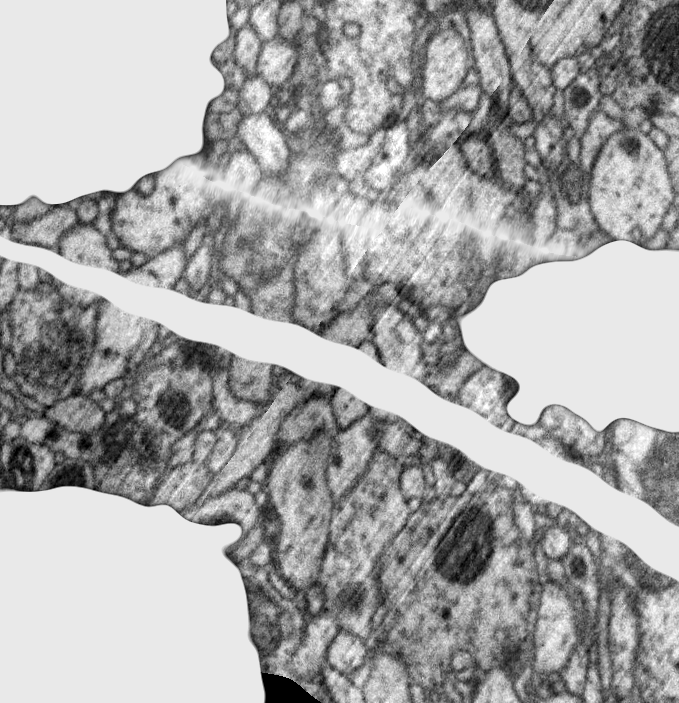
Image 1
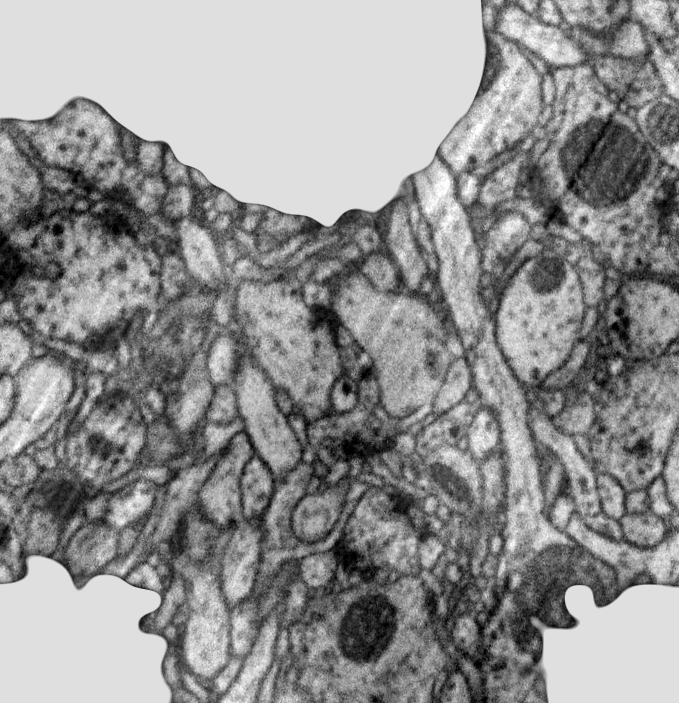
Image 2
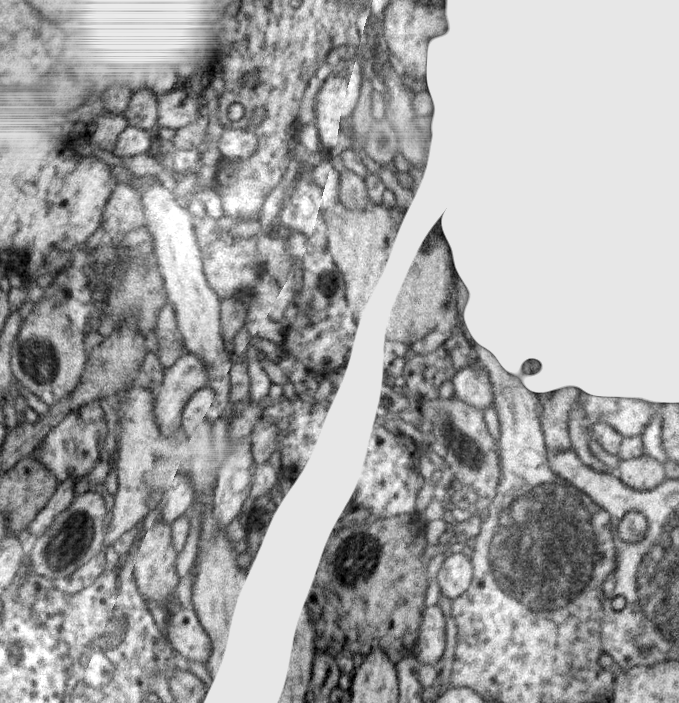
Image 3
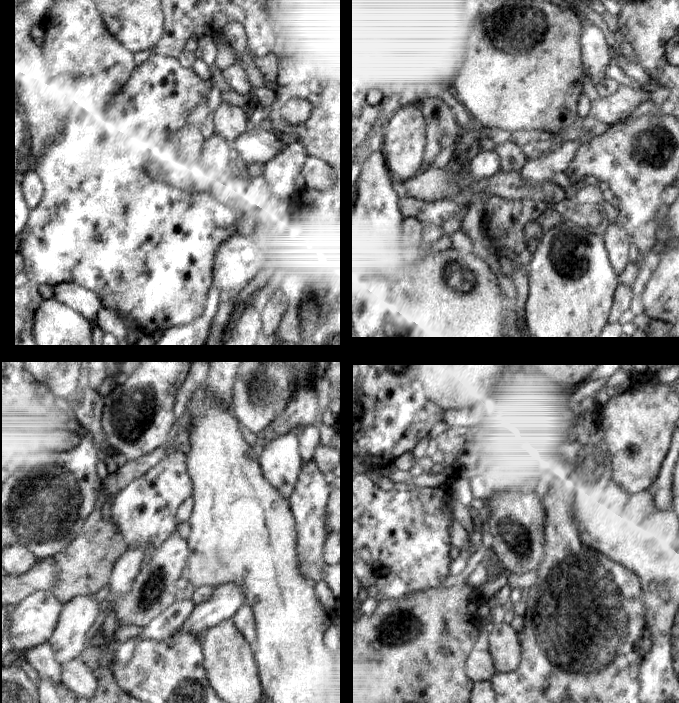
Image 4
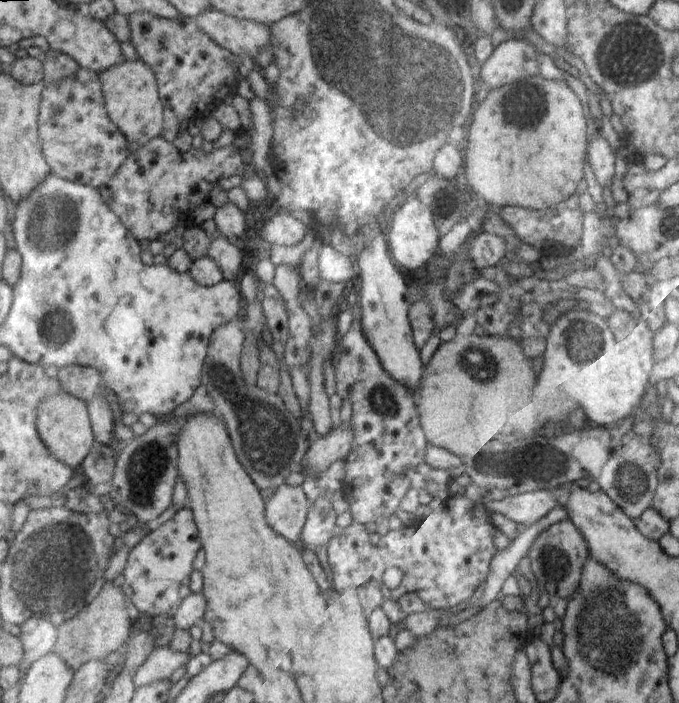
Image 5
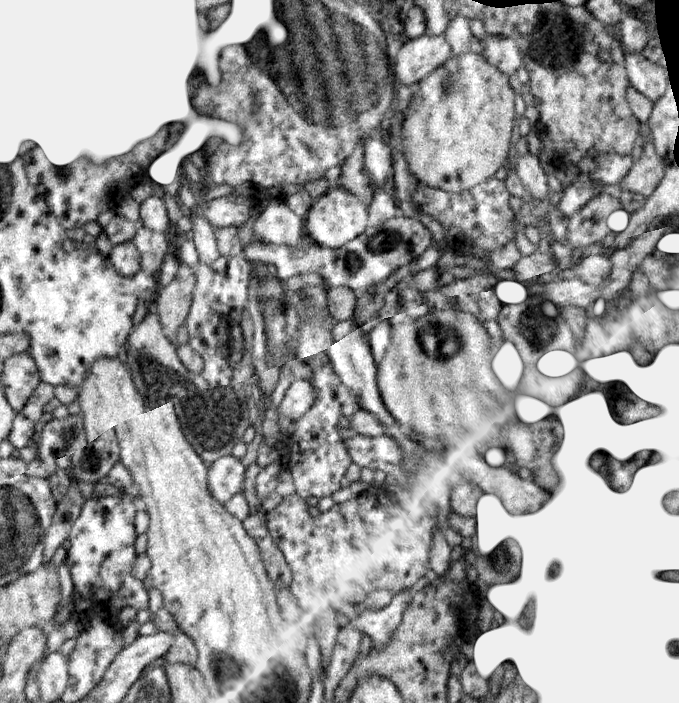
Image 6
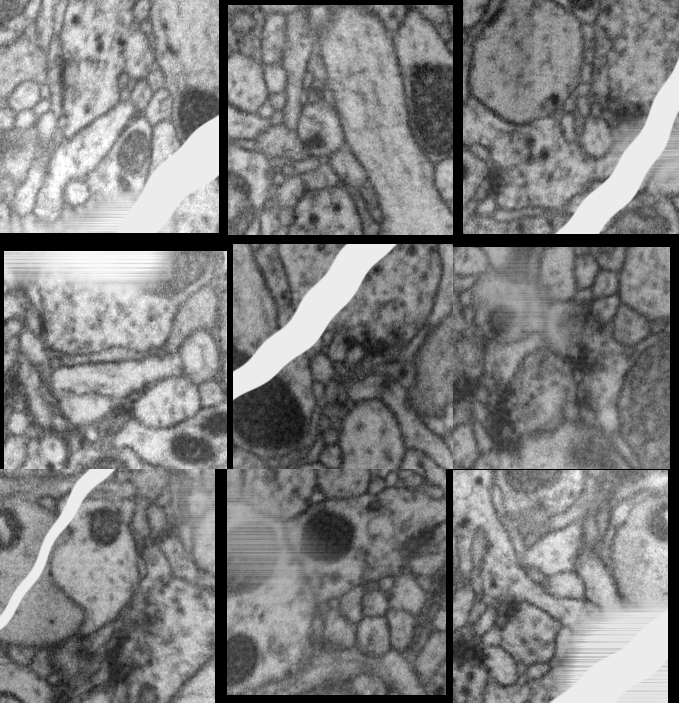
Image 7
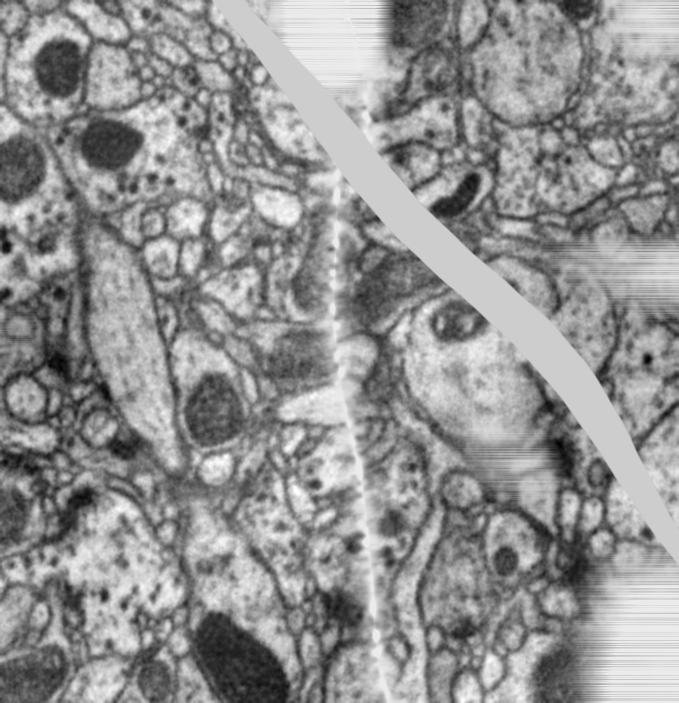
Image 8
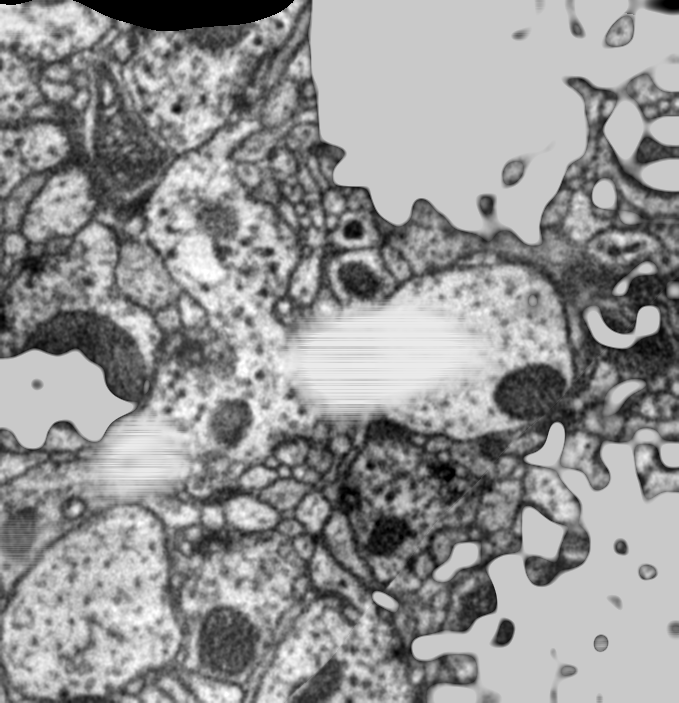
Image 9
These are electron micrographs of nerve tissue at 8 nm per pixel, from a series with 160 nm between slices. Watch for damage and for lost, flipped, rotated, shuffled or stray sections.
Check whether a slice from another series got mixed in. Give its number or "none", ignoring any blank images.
9

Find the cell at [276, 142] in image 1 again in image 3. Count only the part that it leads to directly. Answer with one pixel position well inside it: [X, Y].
[189, 293]

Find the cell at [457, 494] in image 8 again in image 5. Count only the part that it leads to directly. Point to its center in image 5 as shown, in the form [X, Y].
[530, 508]

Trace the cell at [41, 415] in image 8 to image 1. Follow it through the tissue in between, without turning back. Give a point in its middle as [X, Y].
[84, 254]

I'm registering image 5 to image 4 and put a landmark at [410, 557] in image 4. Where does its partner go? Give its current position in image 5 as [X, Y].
[444, 577]

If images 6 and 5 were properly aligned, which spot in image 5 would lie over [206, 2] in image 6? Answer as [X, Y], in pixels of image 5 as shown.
[273, 25]

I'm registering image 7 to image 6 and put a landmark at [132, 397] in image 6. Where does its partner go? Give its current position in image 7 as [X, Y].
[398, 77]

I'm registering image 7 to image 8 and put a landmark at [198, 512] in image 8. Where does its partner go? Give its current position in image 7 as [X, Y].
[416, 225]

